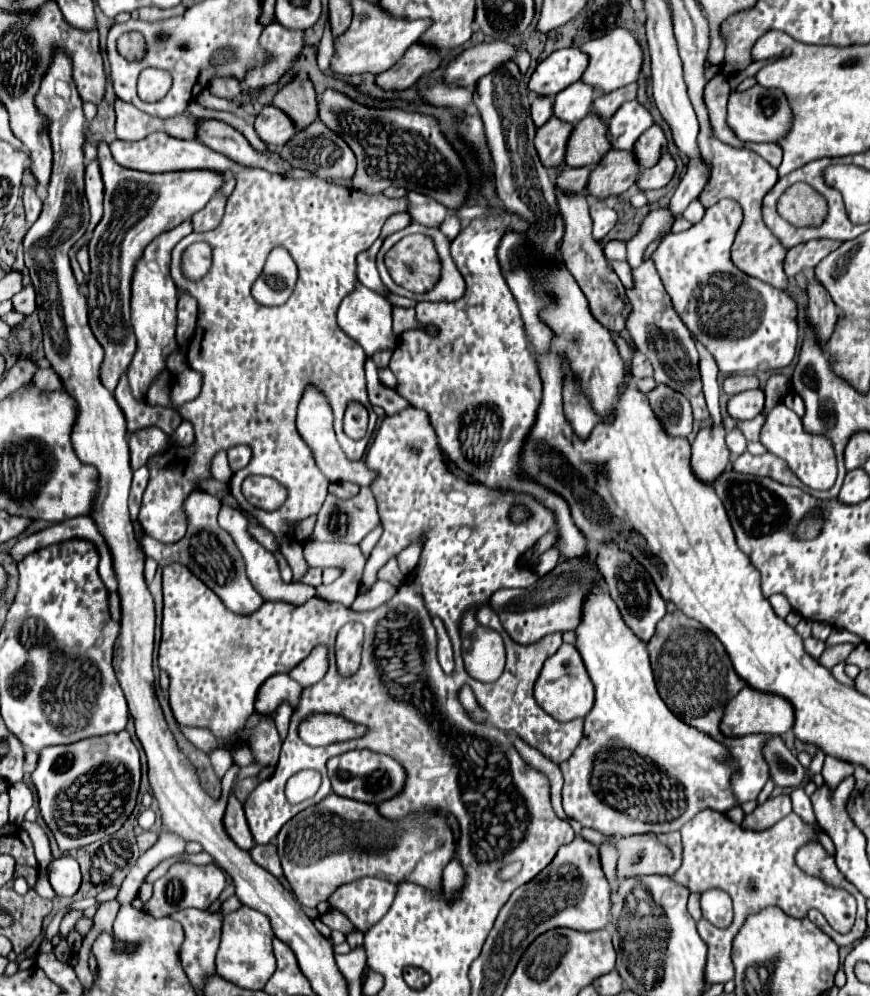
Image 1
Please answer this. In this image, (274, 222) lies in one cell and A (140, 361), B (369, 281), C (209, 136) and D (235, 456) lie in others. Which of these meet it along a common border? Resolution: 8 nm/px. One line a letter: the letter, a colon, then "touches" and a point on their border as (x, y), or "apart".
A: touches (170, 262)
B: touches (356, 261)
C: touches (234, 161)
D: touches (251, 454)

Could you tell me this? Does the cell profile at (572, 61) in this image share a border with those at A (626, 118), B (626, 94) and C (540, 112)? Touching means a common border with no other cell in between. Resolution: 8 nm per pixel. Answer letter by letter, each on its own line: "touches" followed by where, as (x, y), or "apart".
A: apart
B: apart
C: touches (545, 95)

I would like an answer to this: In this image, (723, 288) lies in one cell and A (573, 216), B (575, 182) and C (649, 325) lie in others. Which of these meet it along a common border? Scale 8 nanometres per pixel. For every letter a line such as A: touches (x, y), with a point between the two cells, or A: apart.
A: apart
B: apart
C: touches (671, 301)

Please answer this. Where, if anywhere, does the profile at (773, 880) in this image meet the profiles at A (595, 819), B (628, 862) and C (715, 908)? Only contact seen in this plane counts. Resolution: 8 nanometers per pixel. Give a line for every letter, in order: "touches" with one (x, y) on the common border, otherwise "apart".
A: touches (700, 811)
B: touches (680, 853)
C: touches (732, 908)

